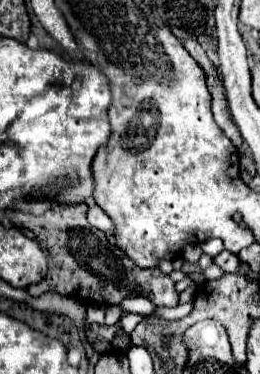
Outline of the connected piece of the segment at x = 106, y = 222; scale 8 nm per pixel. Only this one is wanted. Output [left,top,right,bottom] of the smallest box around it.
[86,206,112,232]

